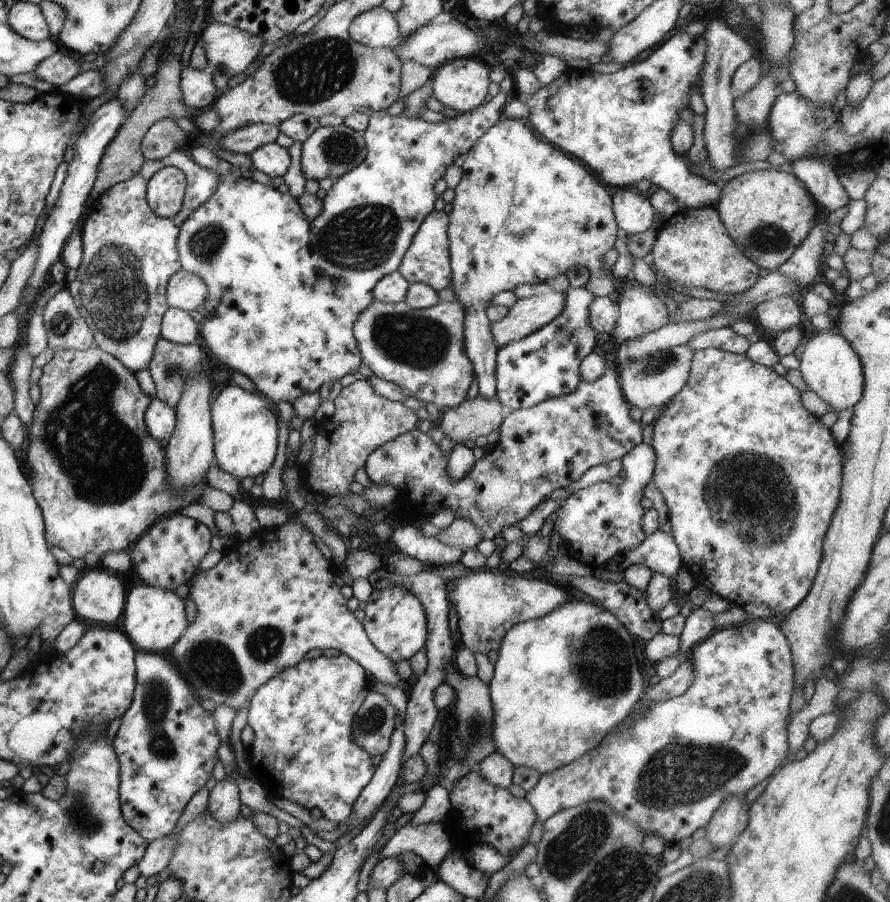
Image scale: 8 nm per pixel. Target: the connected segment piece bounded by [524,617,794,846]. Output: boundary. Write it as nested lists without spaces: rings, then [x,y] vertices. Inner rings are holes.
[[[752,618],[743,621],[738,625],[717,628],[706,639],[699,641],[690,652],[694,675],[689,688],[680,695],[669,700],[651,703],[643,715],[639,715],[634,721],[625,717],[620,720],[615,727],[601,738],[593,748],[578,756],[575,760],[561,765],[551,772],[543,773],[537,782],[530,788],[526,795],[527,802],[533,807],[536,820],[544,821],[558,810],[574,807],[585,801],[597,801],[605,803],[617,816],[622,816],[628,823],[634,824],[643,836],[657,835],[665,844],[678,844],[684,838],[689,838],[697,828],[706,828],[713,812],[717,810],[719,804],[728,796],[744,795],[750,788],[759,784],[764,778],[769,778],[780,764],[788,756],[788,740],[786,726],[789,721],[789,698],[794,690],[792,686],[792,676],[794,675],[792,654],[785,635],[778,629],[777,625],[765,620]]]

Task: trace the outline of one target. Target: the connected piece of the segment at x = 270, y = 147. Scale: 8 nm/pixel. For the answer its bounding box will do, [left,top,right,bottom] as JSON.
[248,141,289,178]

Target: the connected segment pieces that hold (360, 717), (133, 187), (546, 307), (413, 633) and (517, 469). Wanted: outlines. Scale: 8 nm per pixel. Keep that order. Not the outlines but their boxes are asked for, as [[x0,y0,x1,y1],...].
[[351,688,395,756],[64,148,218,373],[489,286,564,349],[360,587,426,662],[363,368,643,540]]

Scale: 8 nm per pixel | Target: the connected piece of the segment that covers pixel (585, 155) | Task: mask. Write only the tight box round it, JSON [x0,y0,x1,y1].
[518,31,720,209]

